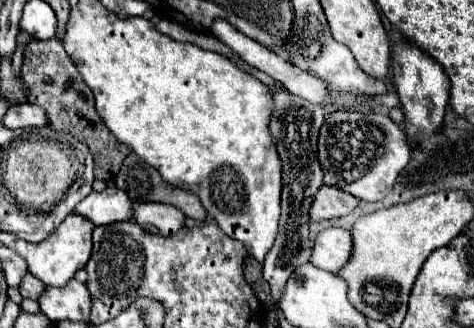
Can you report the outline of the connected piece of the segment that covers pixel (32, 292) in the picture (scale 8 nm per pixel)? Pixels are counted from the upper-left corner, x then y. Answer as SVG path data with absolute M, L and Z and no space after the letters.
M26 274L26 278L22 280L22 286L20 286L20 294L24 298L32 298L32 300L36 300L44 290L46 290L44 282L40 282L38 278L34 278L32 274Z

